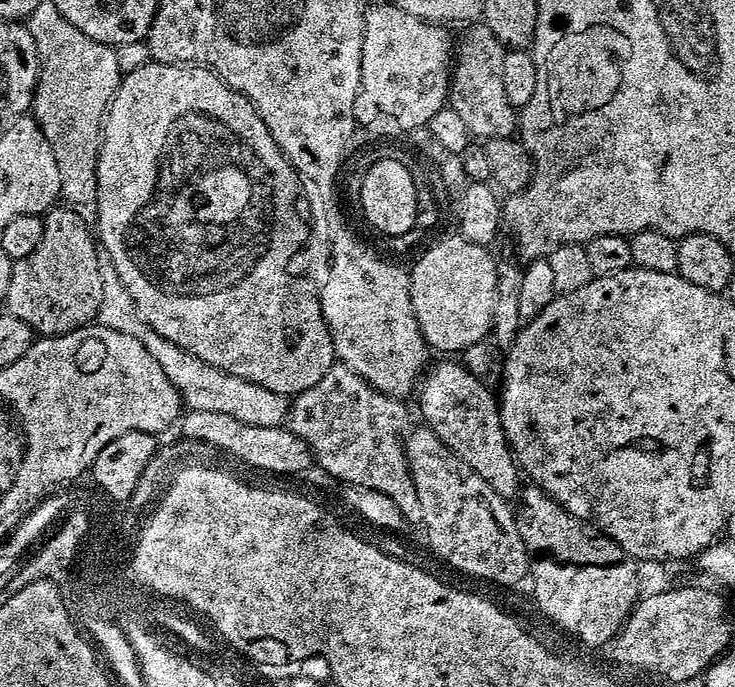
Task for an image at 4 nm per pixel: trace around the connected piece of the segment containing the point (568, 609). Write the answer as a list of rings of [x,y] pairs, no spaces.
[[[636,558],[616,562],[612,568],[592,567],[592,570],[578,570],[578,568],[558,568],[554,560],[546,561],[546,568],[542,568],[542,588],[536,588],[532,595],[533,602],[546,604],[544,610],[550,618],[565,618],[568,622],[567,633],[573,637],[584,638],[592,648],[600,648],[603,644],[610,643],[621,635],[622,629],[630,620],[635,609],[655,596],[655,588],[648,588],[648,572],[657,569],[655,559]]]

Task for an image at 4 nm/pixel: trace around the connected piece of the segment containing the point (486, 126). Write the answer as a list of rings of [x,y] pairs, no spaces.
[[[483,22],[473,23],[467,29],[464,36],[464,45],[459,45],[458,55],[454,60],[452,74],[452,86],[450,89],[450,106],[465,120],[466,126],[470,126],[473,137],[483,141],[492,139],[506,139],[515,137],[518,132],[518,109],[510,102],[506,94],[506,82],[502,78],[506,49],[502,42],[498,42],[496,35],[489,30]]]

